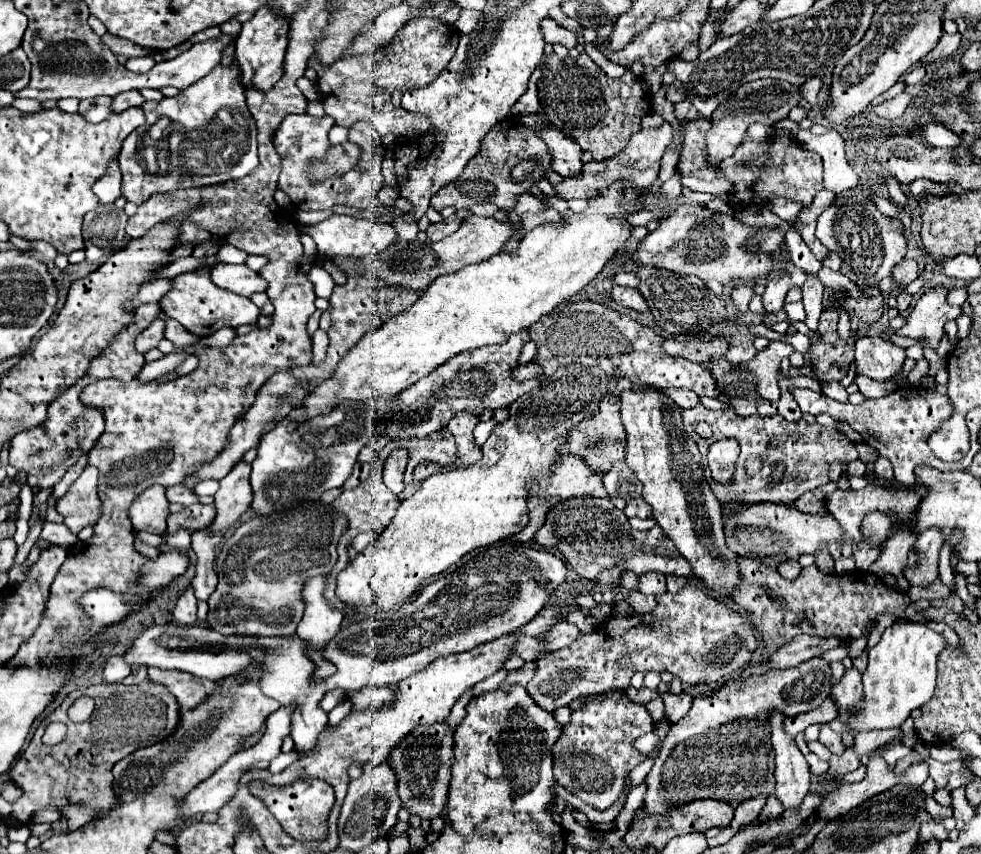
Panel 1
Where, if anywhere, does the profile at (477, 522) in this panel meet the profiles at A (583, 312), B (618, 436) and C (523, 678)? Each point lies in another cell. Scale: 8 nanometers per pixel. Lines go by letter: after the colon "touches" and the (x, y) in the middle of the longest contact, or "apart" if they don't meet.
A: touches (582, 364)
B: touches (579, 422)
C: apart

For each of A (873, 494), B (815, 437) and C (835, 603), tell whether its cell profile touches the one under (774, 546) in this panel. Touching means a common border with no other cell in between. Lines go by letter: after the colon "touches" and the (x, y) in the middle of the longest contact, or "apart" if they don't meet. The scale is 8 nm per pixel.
A: touches (840, 525)
B: touches (767, 502)
C: touches (758, 560)

